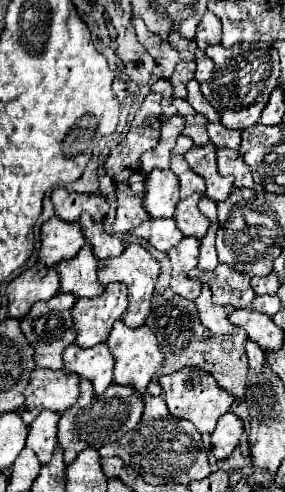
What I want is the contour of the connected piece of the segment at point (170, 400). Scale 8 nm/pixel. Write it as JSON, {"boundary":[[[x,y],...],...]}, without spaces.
{"boundary":[[[184,368],[184,370],[178,370],[174,374],[160,376],[158,382],[164,388],[164,400],[166,400],[170,414],[176,418],[190,420],[200,430],[200,434],[212,434],[218,418],[222,414],[226,414],[234,402],[232,394],[218,388],[216,380],[210,374],[204,374],[196,368]]]}

